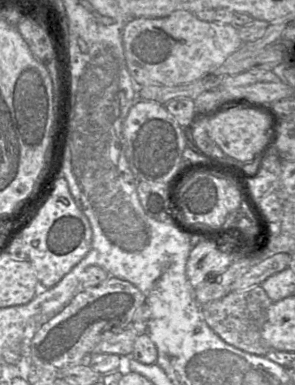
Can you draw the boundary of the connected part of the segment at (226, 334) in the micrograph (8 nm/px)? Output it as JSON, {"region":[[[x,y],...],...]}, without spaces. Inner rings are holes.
{"region":[[[260,286],[229,292],[224,297],[201,306],[207,325],[227,344],[242,351],[265,356],[271,349],[262,338],[261,332],[273,302]]]}

